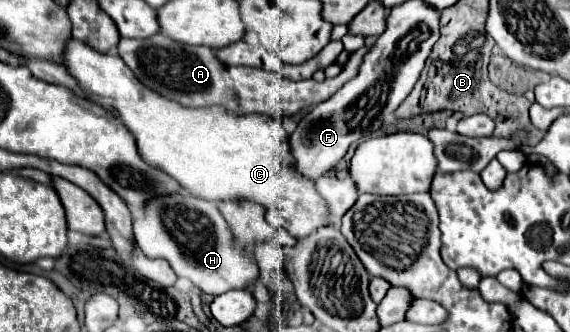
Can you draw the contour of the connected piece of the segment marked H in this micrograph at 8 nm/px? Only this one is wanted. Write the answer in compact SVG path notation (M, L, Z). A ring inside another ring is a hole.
M181 189L181 193L173 193L169 197L155 197L153 201L149 201L149 205L143 205L141 215L133 219L133 231L137 233L137 239L135 239L137 245L141 247L141 251L147 257L167 259L169 265L173 267L173 271L177 273L177 277L189 279L203 293L221 295L229 289L247 289L259 277L257 263L251 257L247 257L247 253L243 249L233 247L229 227L227 227L223 215L219 213L217 205L211 201L205 201L205 199L197 199L183 189Z

